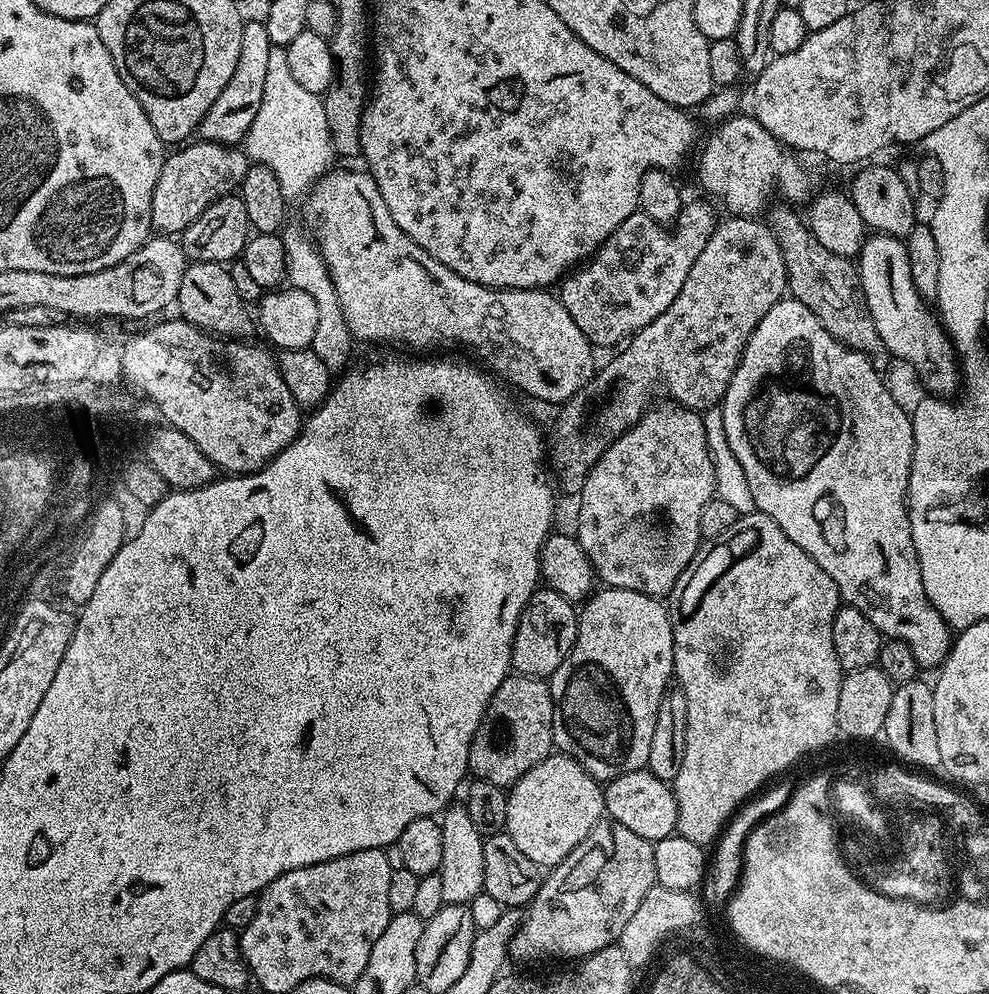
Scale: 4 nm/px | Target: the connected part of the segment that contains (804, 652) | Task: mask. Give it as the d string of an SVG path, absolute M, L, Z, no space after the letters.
M745 512L737 515L736 524L734 526L730 526L730 530L726 530L726 534L722 534L713 540L704 540L703 543L701 543L700 549L698 549L694 554L694 558L690 558L690 566L686 566L686 570L682 570L682 574L678 578L678 582L674 582L674 586L670 593L670 599L666 604L666 607L672 617L672 637L674 638L674 662L672 663L672 671L675 679L678 681L678 687L684 691L686 696L686 750L682 754L682 766L678 769L678 774L674 781L676 805L678 806L676 832L679 836L682 838L690 838L690 842L698 842L705 846L711 845L713 841L721 835L722 829L725 825L731 821L738 806L743 805L749 797L753 794L759 793L761 789L769 783L768 776L778 775L783 768L790 767L791 764L799 758L799 756L804 756L807 752L816 752L819 748L826 747L827 744L835 738L835 736L838 736L838 729L836 727L838 694L842 690L842 682L844 681L846 672L845 669L840 667L838 654L834 654L834 634L832 633L832 623L836 617L836 611L838 611L841 606L842 601L840 599L840 591L838 590L838 586L834 586L834 578L830 578L830 574L826 574L826 570L822 570L822 566L818 566L818 562L814 562L814 558L810 558L810 554L806 554L806 550L802 550L802 546L798 546L794 543L794 541L791 540L782 530L782 526L778 526L778 522L774 522L774 518L770 518L764 512Z

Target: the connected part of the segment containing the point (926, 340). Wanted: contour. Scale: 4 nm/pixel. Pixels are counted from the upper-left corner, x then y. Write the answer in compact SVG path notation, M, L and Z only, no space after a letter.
M869 235L860 250L858 271L860 289L864 291L864 301L870 310L870 318L874 318L874 326L878 326L878 334L886 346L889 357L896 359L897 356L898 359L905 360L920 375L921 382L928 387L927 391L931 395L937 398L955 397L962 388L962 373L956 348L945 332L939 315L930 307L929 301L920 295L914 286L914 278L910 278L910 258L906 254L903 239L899 236Z

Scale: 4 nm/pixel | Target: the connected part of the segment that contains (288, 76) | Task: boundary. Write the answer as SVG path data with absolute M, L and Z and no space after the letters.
M273 46L270 50L266 86L262 89L262 106L258 106L258 114L254 114L254 122L242 144L249 161L274 170L274 176L278 178L282 194L288 202L292 202L295 196L303 197L333 167L332 139L326 126L323 99L310 94L310 90L304 89L294 79L283 47Z

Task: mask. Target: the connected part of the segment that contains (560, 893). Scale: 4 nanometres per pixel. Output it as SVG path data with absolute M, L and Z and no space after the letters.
M601 819L590 834L586 834L586 838L574 846L570 855L541 879L538 894L527 905L520 927L512 935L511 959L576 962L583 957L593 956L598 950L613 947L619 941L622 930L626 930L626 922L630 922L634 910L638 910L642 898L646 898L650 889L657 887L652 845L653 841L638 838L634 830L626 830L626 826L611 819Z

